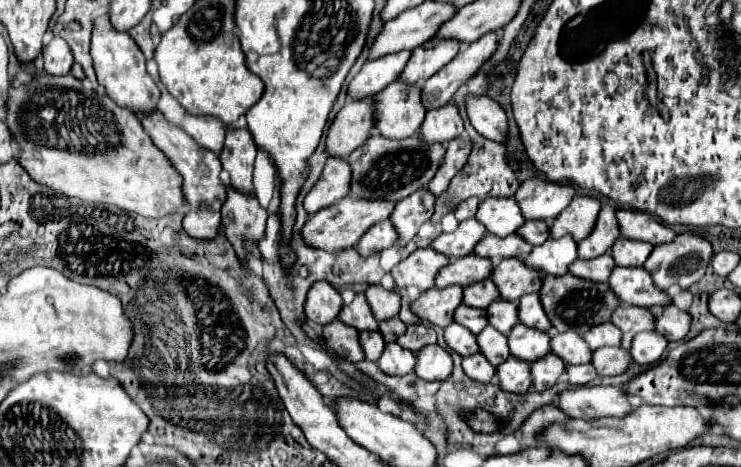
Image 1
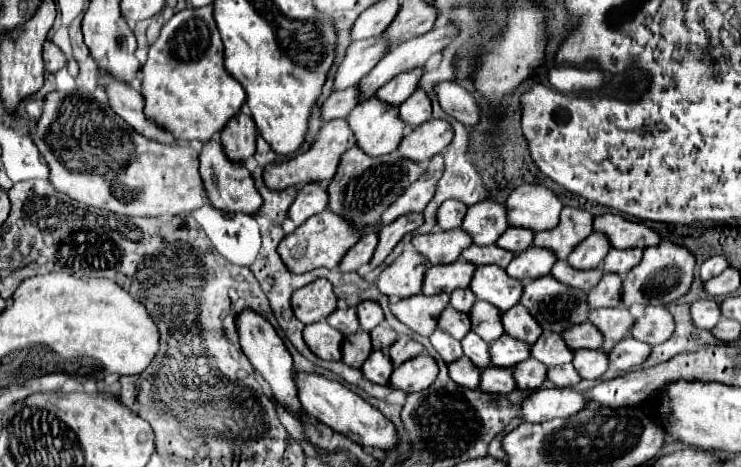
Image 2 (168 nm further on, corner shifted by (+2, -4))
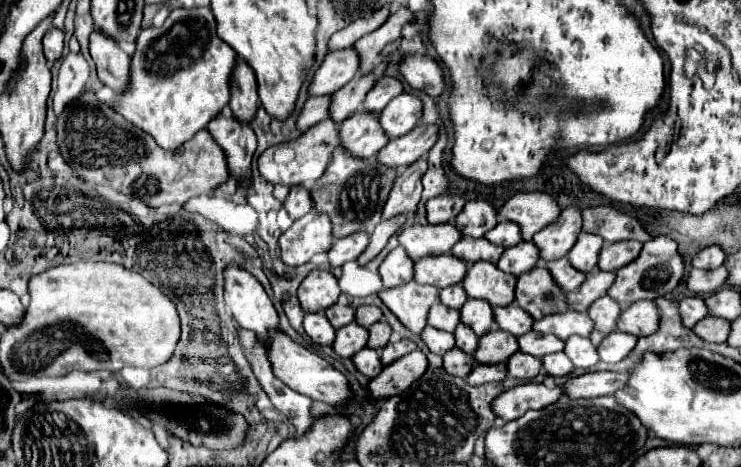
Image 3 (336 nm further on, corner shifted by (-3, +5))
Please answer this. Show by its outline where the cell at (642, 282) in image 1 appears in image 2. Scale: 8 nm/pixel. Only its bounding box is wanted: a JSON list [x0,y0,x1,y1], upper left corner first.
[589,273,623,309]

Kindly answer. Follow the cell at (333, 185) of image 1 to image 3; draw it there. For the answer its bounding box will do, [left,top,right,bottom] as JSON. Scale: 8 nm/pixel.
[284,186,312,220]

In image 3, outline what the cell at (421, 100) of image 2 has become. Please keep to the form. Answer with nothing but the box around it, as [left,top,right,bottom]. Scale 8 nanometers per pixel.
[378,94,422,140]

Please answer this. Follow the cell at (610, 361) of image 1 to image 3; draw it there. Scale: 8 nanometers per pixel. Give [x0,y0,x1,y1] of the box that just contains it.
[564,336,598,368]

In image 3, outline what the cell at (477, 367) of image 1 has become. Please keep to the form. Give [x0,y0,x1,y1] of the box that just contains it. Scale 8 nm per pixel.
[442,348,474,378]

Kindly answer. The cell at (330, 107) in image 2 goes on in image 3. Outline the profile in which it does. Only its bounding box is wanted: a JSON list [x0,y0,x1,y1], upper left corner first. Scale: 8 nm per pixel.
[296,96,330,132]

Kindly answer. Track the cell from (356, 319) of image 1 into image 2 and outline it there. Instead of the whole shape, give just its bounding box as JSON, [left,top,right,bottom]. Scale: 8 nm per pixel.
[327,307,361,335]

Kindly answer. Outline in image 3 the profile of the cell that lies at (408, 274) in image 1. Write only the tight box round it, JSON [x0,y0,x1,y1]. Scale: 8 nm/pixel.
[380,246,414,288]

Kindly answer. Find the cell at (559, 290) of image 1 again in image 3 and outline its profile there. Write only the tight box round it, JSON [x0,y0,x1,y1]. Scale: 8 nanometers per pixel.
[514,266,570,320]

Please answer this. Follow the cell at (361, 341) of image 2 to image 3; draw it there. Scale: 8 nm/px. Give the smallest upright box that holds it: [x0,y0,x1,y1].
[332,322,368,358]

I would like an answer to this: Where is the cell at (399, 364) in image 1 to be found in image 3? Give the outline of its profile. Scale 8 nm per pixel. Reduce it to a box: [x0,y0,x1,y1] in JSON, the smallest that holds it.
[350,348,384,378]

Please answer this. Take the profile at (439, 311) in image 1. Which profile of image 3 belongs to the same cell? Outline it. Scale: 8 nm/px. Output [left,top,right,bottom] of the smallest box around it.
[378,280,438,334]

